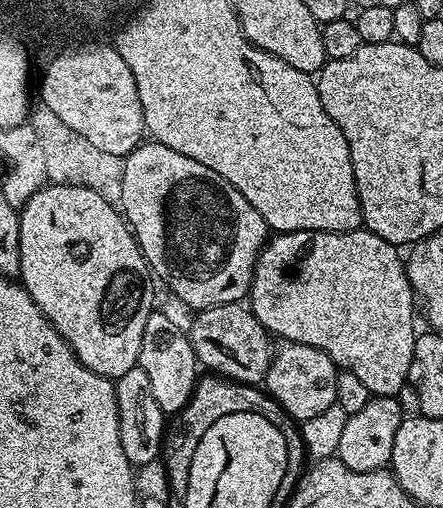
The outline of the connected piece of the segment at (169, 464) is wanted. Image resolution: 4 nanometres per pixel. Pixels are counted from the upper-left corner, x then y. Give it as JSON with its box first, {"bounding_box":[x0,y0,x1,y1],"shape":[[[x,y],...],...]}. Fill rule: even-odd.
{"bounding_box":[161,375,254,475],"shape":[[[215,375],[215,385],[202,385],[199,380],[195,382],[195,390],[186,407],[180,413],[174,414],[166,422],[163,431],[163,447],[161,450],[161,462],[164,471],[169,475],[180,472],[181,467],[190,461],[193,451],[197,451],[197,443],[201,443],[201,435],[217,423],[224,415],[237,411],[249,411],[251,413],[251,392],[254,385],[245,385],[241,381],[233,381],[229,377]]]}

